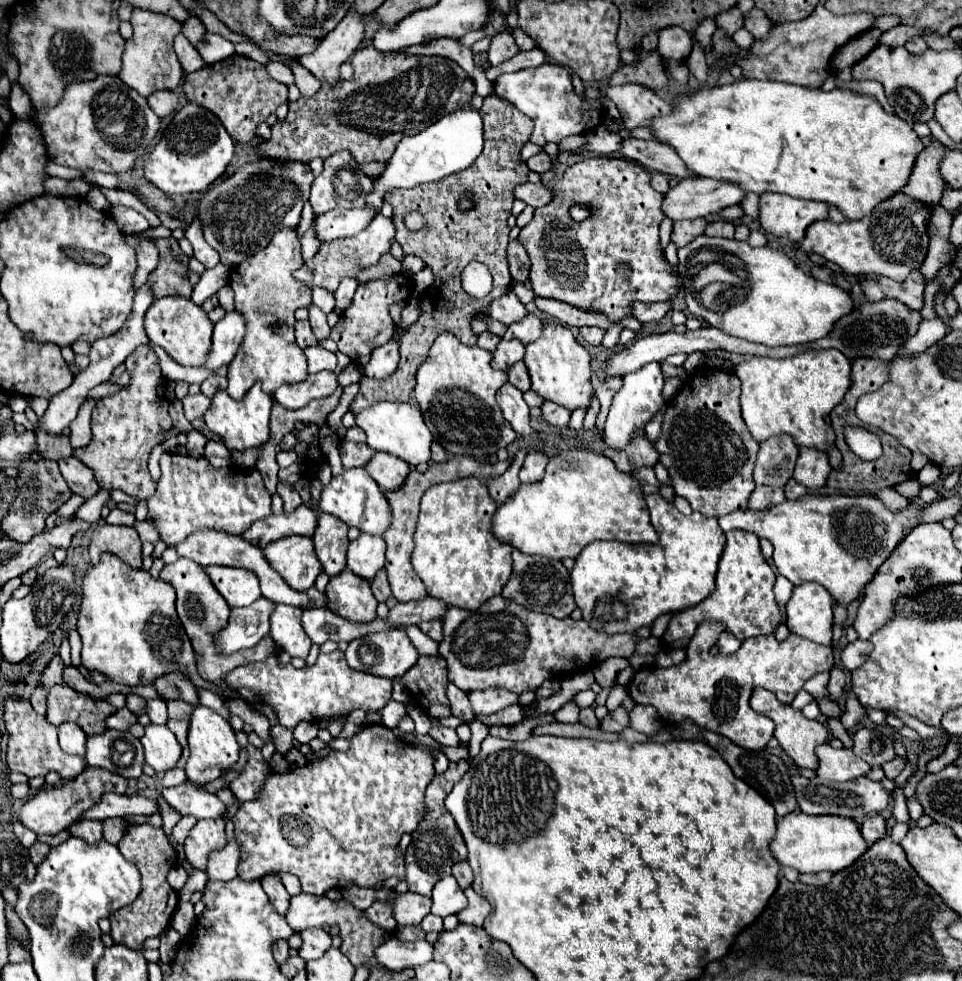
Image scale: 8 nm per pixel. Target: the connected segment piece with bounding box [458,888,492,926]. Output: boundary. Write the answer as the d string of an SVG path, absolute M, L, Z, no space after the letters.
M466 888L464 894L468 896L468 906L458 914L458 920L464 922L464 924L482 926L484 920L486 920L486 916L490 914L492 906L482 896L478 896L472 888Z

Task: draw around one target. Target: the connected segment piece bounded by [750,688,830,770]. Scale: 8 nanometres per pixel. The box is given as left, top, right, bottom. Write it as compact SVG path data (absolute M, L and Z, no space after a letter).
M754 688L752 698L750 698L750 706L752 706L752 710L756 710L758 714L764 714L764 716L768 716L768 718L774 720L774 724L776 724L774 736L778 738L780 746L784 748L784 752L792 758L797 767L810 768L810 770L816 770L816 768L818 768L816 748L818 748L820 744L826 744L826 742L830 740L828 728L824 728L824 726L822 726L820 722L816 722L816 720L804 718L800 710L794 710L792 706L782 704L772 692L768 692L768 690L764 690L764 688Z

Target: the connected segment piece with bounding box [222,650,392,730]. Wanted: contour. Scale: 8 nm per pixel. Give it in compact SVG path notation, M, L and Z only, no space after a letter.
M334 650L330 654L320 652L316 664L304 666L302 670L296 670L292 664L280 664L278 654L270 654L266 660L248 662L244 666L235 668L222 680L230 690L250 688L254 694L262 698L264 704L268 704L276 712L278 724L290 730L302 720L318 722L330 716L344 718L356 708L364 712L380 712L392 696L390 678L380 678L352 670L344 662L344 652L340 650Z

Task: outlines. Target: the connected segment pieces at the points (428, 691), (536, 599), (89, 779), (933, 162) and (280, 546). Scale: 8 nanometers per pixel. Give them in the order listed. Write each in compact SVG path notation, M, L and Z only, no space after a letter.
M422 656L422 664L410 668L404 676L396 678L410 690L414 702L432 718L450 716L446 698L446 662L440 656Z
M512 550L512 560L514 560L514 568L512 568L510 580L502 588L504 598L514 600L534 612L552 614L554 618L568 618L572 610L576 610L570 576L560 560L552 560L544 556L526 556L520 550Z
M88 766L80 776L70 780L68 784L54 786L54 788L42 788L36 796L28 798L20 808L20 822L30 828L36 834L58 834L60 830L66 830L70 824L74 824L84 810L94 806L104 792L126 792L128 780L108 772L104 768L92 768Z
M928 146L924 148L914 162L908 184L904 186L904 194L924 202L926 206L936 206L942 198L944 180L940 178L940 160L944 156L944 146Z
M308 536L280 538L264 548L264 556L294 590L308 590L322 574L312 538Z

